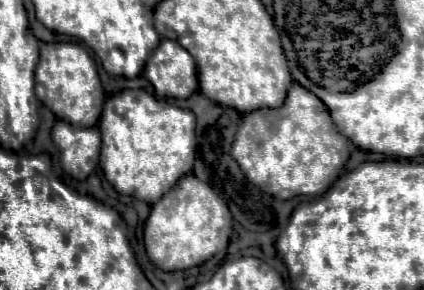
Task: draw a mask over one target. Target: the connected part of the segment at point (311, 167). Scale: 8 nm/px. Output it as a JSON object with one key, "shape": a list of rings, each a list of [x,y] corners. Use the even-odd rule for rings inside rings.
{"shape":[[[295,82],[281,108],[263,108],[241,118],[231,156],[251,184],[279,200],[289,200],[299,194],[321,196],[349,160],[349,148],[351,142],[335,130],[327,106]]]}

